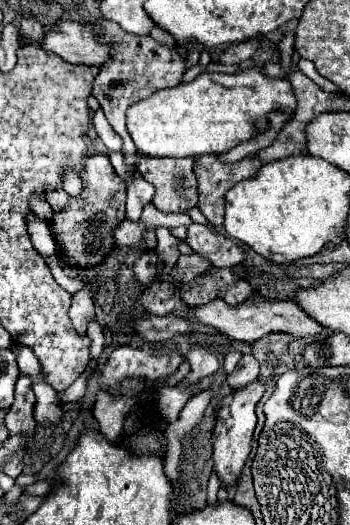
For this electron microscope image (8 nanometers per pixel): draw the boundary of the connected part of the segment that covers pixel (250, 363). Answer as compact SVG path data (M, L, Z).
M242 356L238 368L228 376L228 384L232 390L242 390L258 378L258 362L254 356Z

